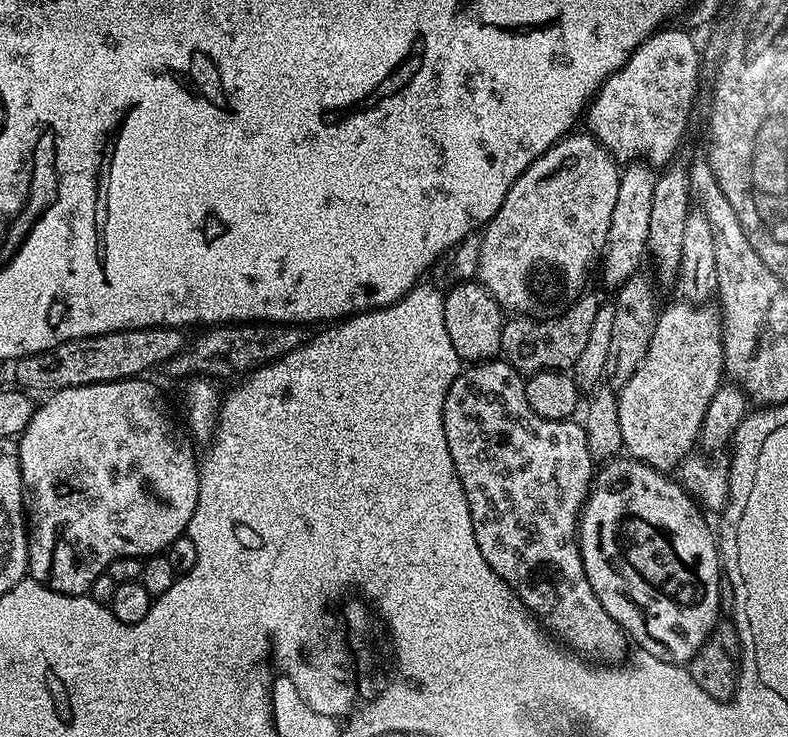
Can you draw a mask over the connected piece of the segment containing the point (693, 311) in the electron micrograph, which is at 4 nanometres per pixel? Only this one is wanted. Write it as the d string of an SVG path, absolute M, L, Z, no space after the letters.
M679 303L657 315L650 350L616 398L623 451L662 473L675 469L697 447L706 408L726 376L719 311L712 306Z

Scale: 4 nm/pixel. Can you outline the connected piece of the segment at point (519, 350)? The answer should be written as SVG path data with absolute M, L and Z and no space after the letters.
M588 295L579 296L573 304L569 304L556 314L560 316L533 318L516 314L505 319L500 343L503 359L521 374L575 369L578 358L582 355L582 349L586 346L586 338L590 338L590 326L594 323L594 314L602 303L601 297Z

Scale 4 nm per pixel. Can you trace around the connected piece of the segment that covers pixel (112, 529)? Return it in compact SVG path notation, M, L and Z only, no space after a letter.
M133 378L131 380L115 380L109 384L83 384L82 386L74 386L73 388L63 388L57 392L51 393L47 397L48 400L45 404L41 403L37 407L36 412L30 418L30 422L26 426L26 430L20 433L18 437L18 447L20 450L20 473L22 474L22 482L24 483L24 498L26 501L26 524L30 529L28 533L28 570L27 575L33 580L39 580L48 585L49 588L53 588L56 592L61 592L67 596L82 596L92 591L92 583L95 582L100 575L107 573L111 566L111 563L115 559L120 559L123 556L137 556L141 555L140 547L144 544L144 532L140 527L143 524L164 524L164 541L165 545L174 543L179 536L185 535L188 530L188 523L190 518L194 514L194 506L198 506L198 490L200 489L200 470L201 465L198 463L198 456L196 460L196 452L192 449L193 441L190 439L189 433L176 425L174 417L168 413L168 408L164 405L164 400L160 397L160 392L154 385L148 381L148 378Z

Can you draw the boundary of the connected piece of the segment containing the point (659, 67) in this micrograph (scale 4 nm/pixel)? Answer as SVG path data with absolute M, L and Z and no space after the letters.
M664 26L645 38L630 54L630 58L614 74L604 79L586 112L586 121L591 135L607 152L611 152L620 162L647 162L649 165L664 166L680 148L684 135L688 132L688 119L696 104L696 87L700 84L700 60L702 54L694 50L685 29L678 26Z

